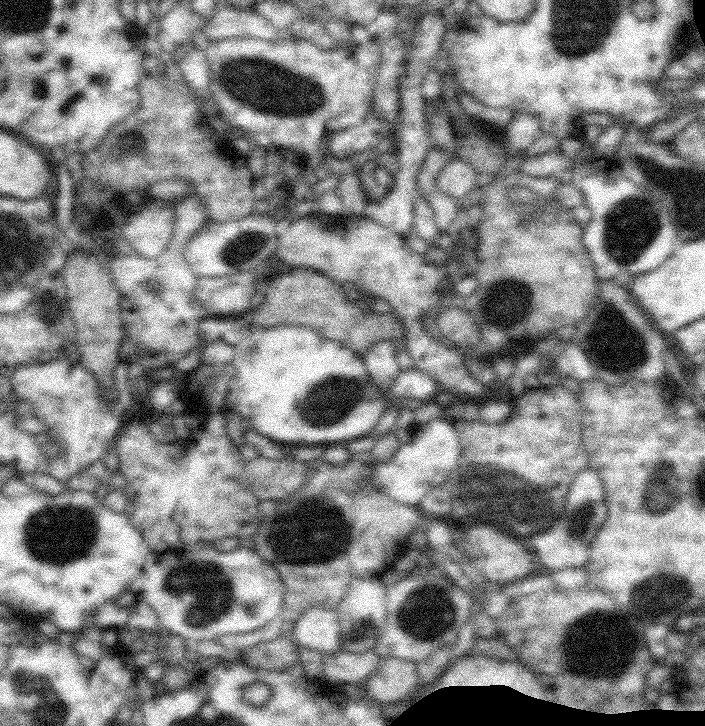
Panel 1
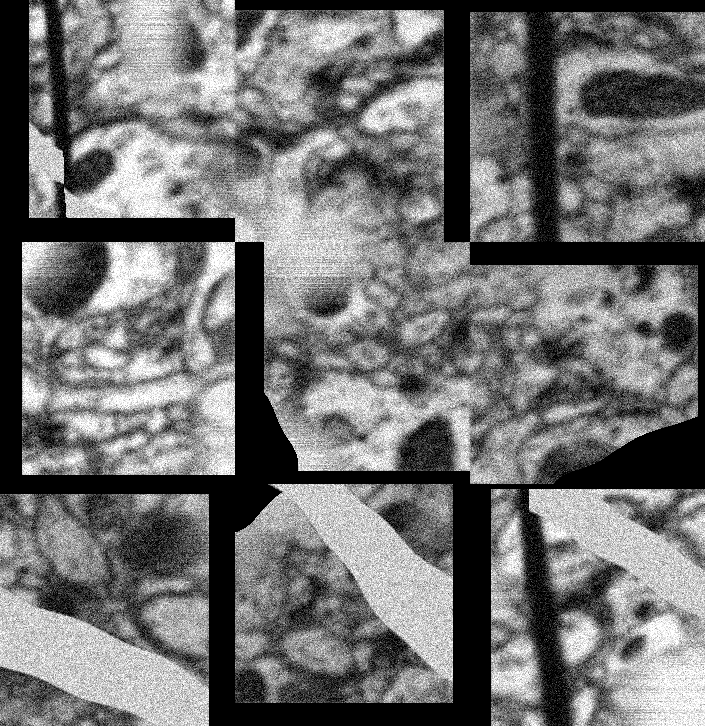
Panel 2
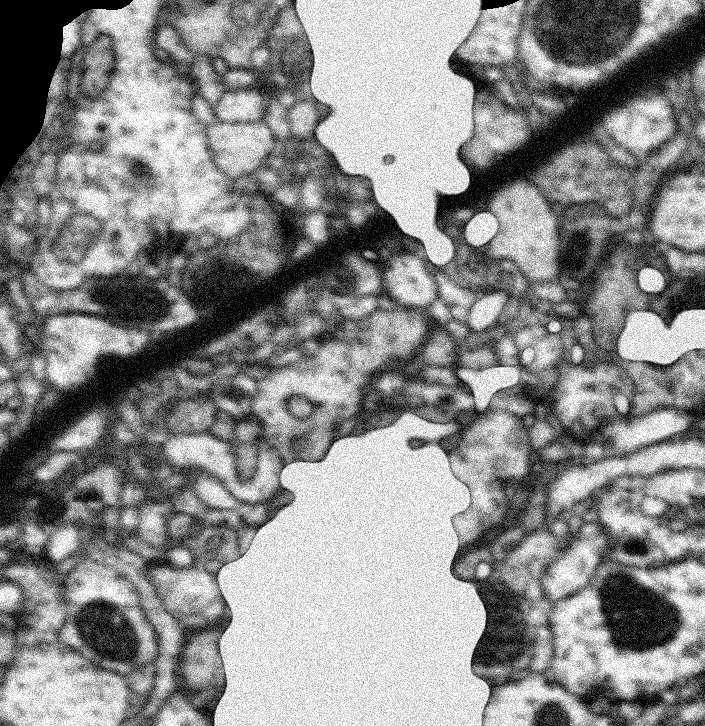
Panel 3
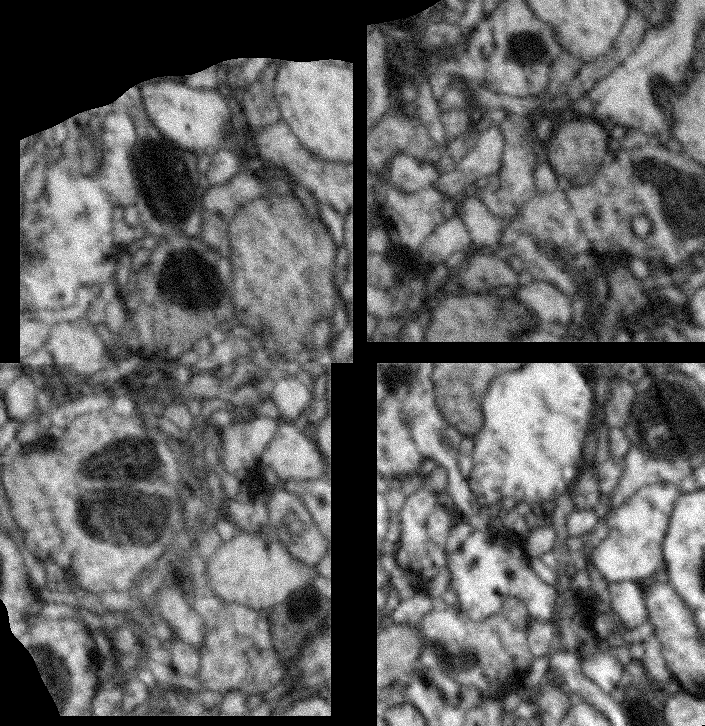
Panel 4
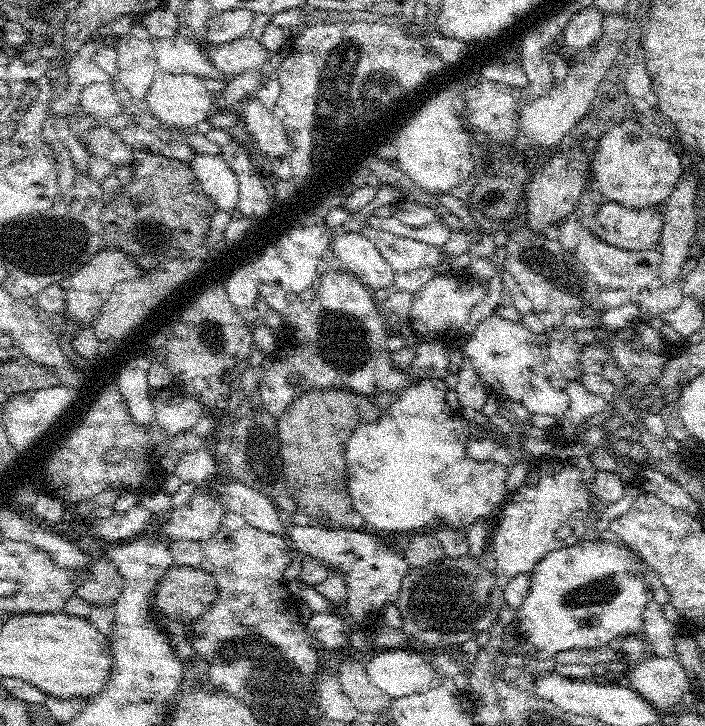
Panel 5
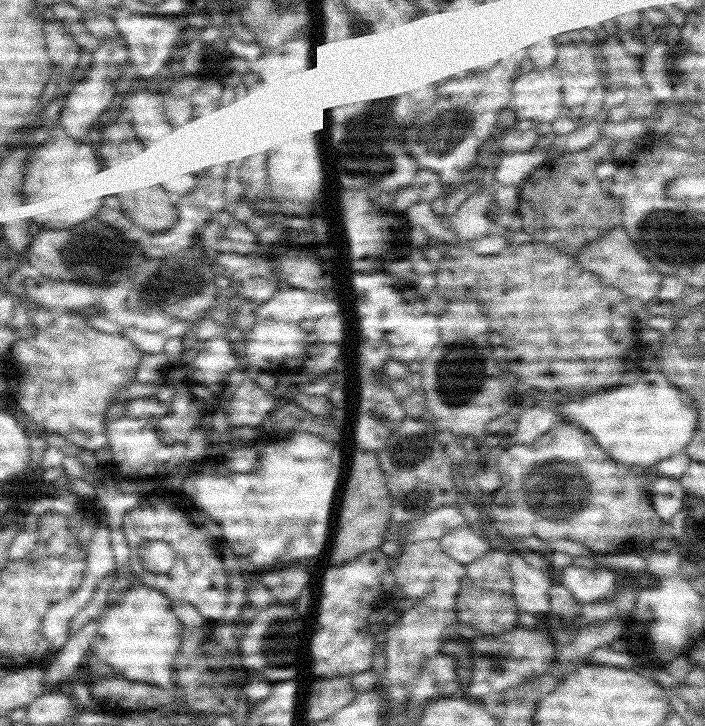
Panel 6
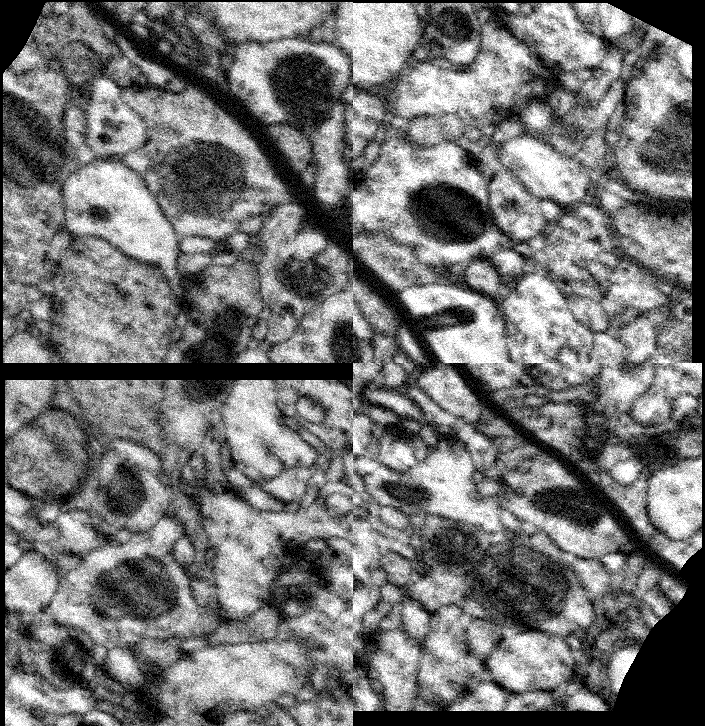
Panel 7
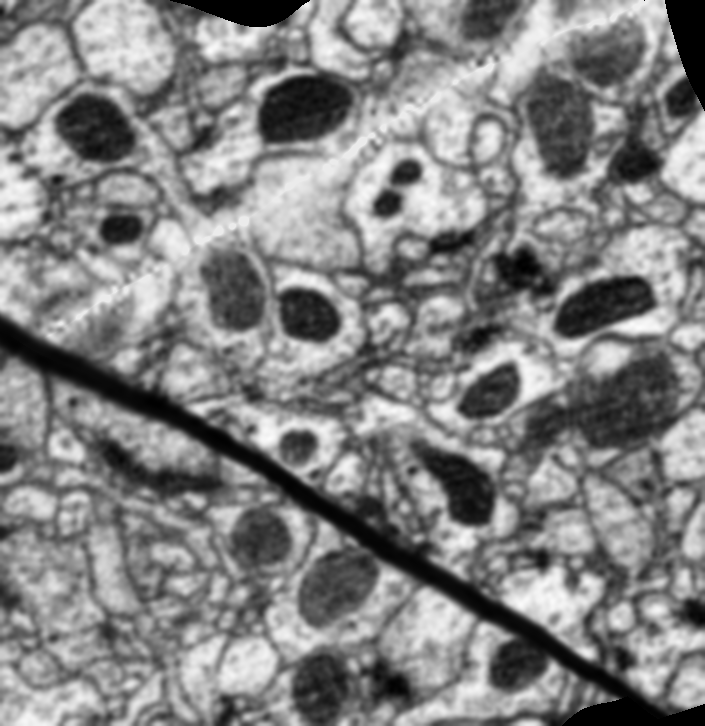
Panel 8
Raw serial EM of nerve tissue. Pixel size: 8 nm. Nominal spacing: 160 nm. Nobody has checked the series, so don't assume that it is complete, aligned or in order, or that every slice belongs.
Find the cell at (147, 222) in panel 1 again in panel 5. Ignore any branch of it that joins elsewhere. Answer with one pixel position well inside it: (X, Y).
(432, 145)

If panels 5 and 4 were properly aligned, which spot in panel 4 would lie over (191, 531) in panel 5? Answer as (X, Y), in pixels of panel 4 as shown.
(519, 189)

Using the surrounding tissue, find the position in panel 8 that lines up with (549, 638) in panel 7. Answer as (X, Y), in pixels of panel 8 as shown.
(681, 419)

